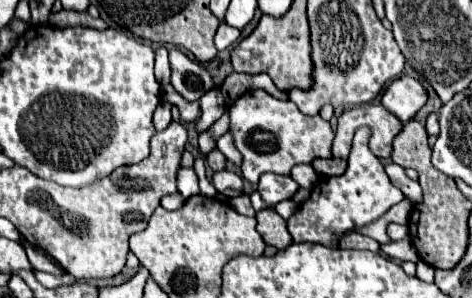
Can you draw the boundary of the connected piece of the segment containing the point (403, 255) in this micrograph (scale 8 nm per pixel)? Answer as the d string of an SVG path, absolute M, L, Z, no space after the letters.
M399 240L399 242L389 242L389 244L381 244L381 252L389 258L397 258L397 260L409 260L409 262L419 262L419 256L415 252L415 248L411 246L411 240Z

